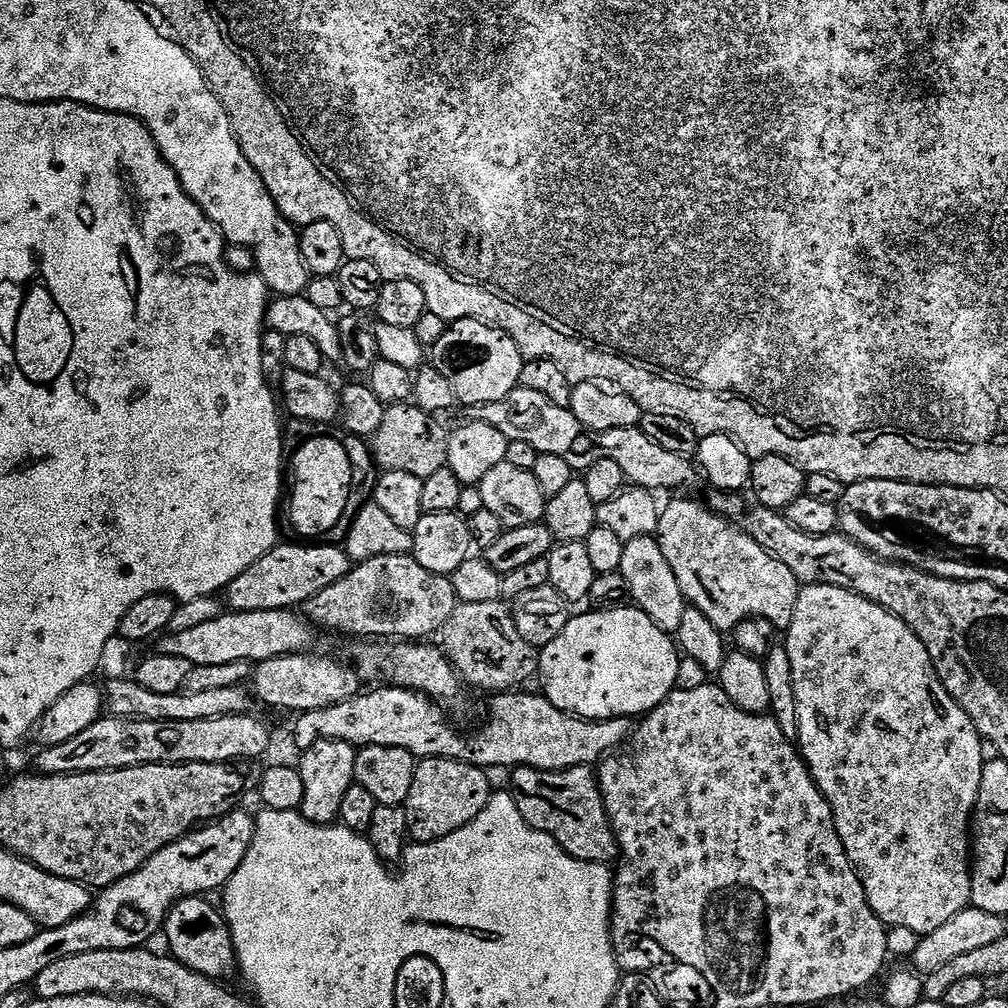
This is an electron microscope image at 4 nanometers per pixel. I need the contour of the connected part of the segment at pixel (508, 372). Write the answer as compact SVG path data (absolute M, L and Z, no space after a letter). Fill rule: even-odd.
M477 320L451 321L430 349L431 367L449 380L457 401L467 406L502 402L520 387L524 362L524 355L506 333Z

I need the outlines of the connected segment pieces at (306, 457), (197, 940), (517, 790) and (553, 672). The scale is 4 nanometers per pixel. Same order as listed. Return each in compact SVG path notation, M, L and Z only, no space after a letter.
M316 436L313 440L308 440L296 452L296 457L291 457L290 468L292 464L292 497L288 500L288 516L292 519L292 528L297 532L300 538L324 538L327 532L332 532L340 524L340 519L344 516L344 511L348 508L348 499L352 496L352 456L344 449L344 444L340 440L335 440L332 436Z
M191 896L179 900L164 919L162 936L168 939L167 951L172 957L198 974L220 982L225 979L223 976L237 971L236 947L232 945L228 921L225 920L223 911L210 906L204 901L203 896Z
M591 767L547 772L537 768L513 768L510 791L522 818L534 830L550 834L566 854L582 862L611 865L617 859L616 836L608 821L608 811L600 793L600 781Z
M635 606L587 610L581 616L573 615L566 622L562 634L545 648L539 649L540 671L538 681L542 694L558 710L584 720L609 720L615 716L640 718L654 711L676 688L678 666L682 656L669 633L664 632Z

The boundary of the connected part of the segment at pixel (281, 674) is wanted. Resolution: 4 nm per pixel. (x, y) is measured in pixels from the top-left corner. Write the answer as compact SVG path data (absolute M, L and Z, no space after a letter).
M311 651L295 652L259 661L252 669L250 692L268 708L281 708L284 712L299 714L322 710L338 702L346 702L361 691L362 681L351 667L339 664L328 656L312 656Z

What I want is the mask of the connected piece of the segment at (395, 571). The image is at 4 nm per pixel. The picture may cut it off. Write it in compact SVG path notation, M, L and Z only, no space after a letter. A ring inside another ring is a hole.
M410 554L383 556L356 564L334 586L314 594L302 606L302 615L317 629L329 628L344 636L420 642L439 633L450 614L454 614L457 603L449 577L426 570Z

